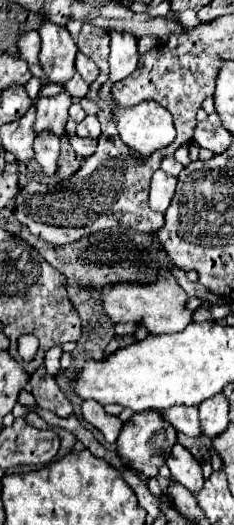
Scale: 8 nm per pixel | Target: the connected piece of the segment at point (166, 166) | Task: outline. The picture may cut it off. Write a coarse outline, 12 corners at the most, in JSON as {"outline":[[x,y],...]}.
{"outline":[[166,156],[160,168],[170,176],[178,176],[182,166],[174,156]]}

